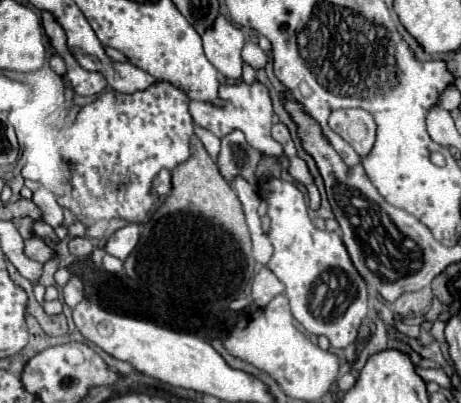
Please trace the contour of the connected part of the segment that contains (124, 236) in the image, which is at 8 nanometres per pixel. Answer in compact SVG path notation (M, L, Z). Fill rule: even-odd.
M126 224L124 228L120 228L112 234L112 238L106 242L104 250L110 252L112 256L120 258L120 260L126 260L128 254L136 248L138 240L140 240L140 226L138 224Z

